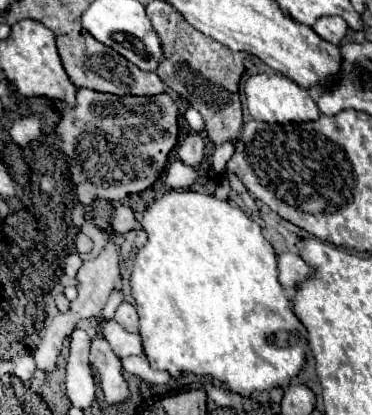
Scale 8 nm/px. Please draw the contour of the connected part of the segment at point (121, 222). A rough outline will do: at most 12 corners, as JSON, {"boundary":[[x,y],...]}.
{"boundary":[[130,207],[114,209],[114,233],[126,233],[138,225]]}

